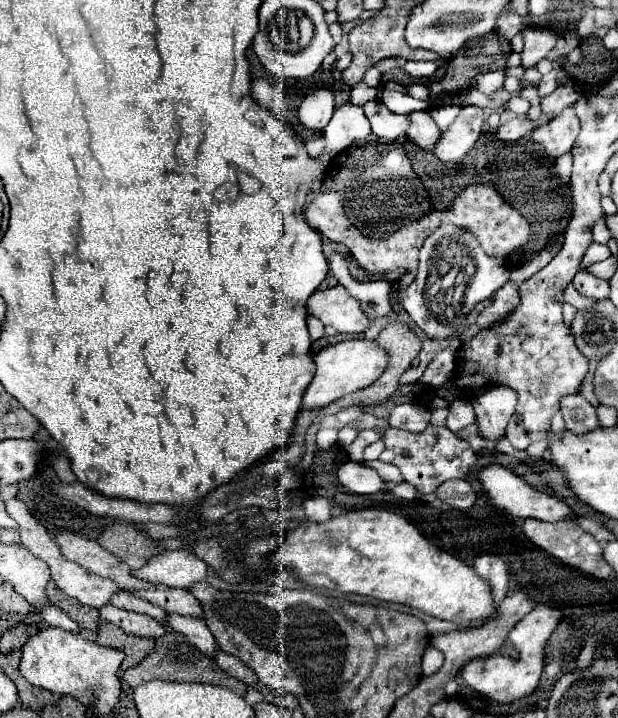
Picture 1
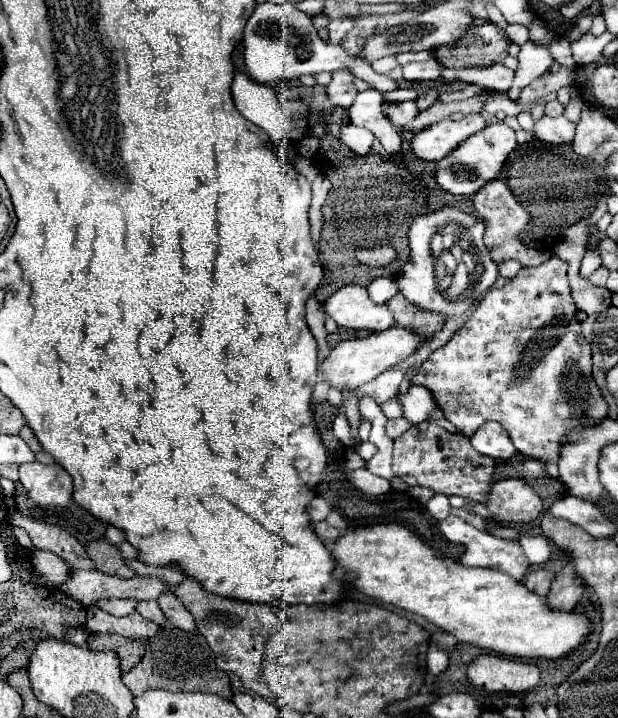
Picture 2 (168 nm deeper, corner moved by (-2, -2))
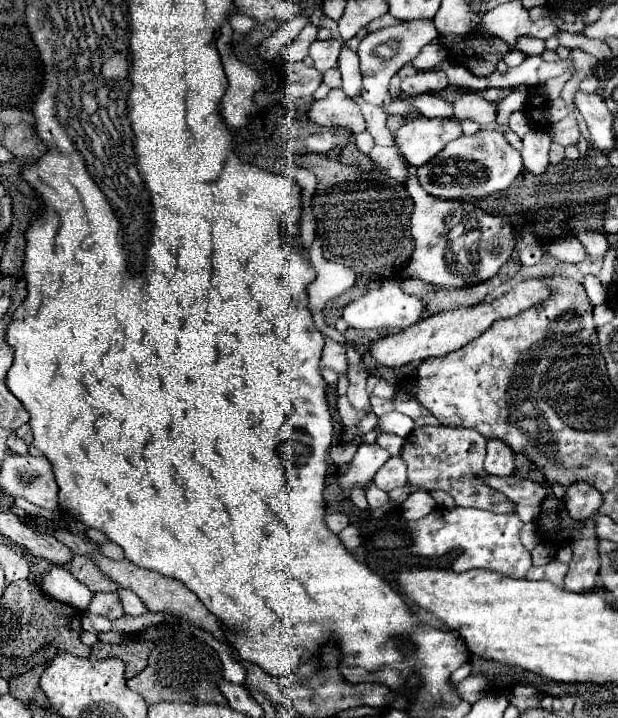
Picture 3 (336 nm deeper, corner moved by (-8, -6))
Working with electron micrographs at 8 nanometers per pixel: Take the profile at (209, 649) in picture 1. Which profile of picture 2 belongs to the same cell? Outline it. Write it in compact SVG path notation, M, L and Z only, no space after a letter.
M141 600L141 602L137 602L135 610L137 610L143 618L153 620L153 622L157 622L159 626L165 626L165 622L163 622L165 618L163 618L163 612L161 612L159 606L157 606L157 600Z

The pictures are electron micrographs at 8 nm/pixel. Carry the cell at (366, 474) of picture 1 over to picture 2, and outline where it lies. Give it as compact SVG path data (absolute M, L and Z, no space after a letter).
M367 468L355 470L351 474L351 482L353 482L353 486L357 486L361 492L365 492L369 496L381 496L381 494L389 492L389 488L391 488L385 478L371 474Z

